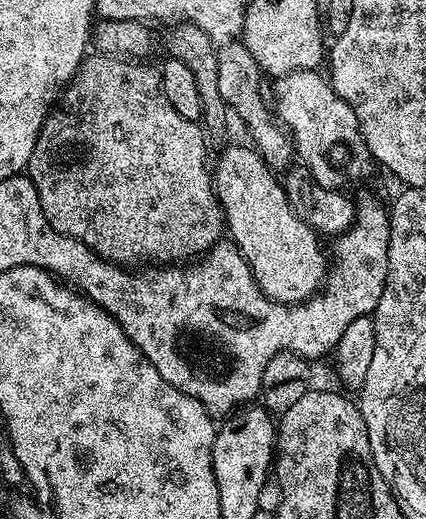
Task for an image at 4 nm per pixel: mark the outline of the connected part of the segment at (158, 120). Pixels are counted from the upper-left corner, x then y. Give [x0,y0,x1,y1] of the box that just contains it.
[26,55,226,266]

